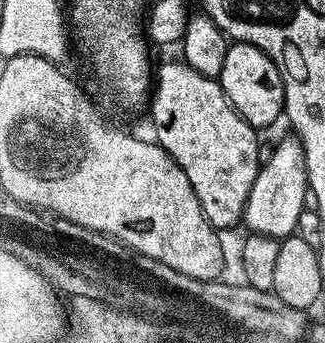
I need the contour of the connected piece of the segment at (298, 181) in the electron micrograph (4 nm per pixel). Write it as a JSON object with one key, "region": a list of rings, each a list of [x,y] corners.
{"region":[[[289,134],[286,140],[277,140],[274,143],[274,154],[257,169],[257,177],[245,203],[244,227],[249,227],[250,233],[258,232],[279,241],[294,235],[299,222],[299,214],[306,212],[304,194],[308,188],[307,162],[303,146],[296,135]]]}

